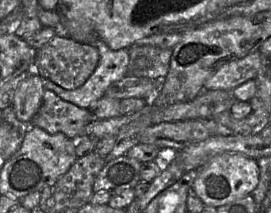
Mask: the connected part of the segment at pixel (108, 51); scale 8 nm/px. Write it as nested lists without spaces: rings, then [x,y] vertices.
[[[103,40],[91,43],[99,51],[98,65],[80,88],[66,90],[49,79],[43,78],[44,88],[53,91],[61,99],[81,108],[89,108],[91,104],[104,97],[108,87],[128,75],[129,49],[111,49]]]

